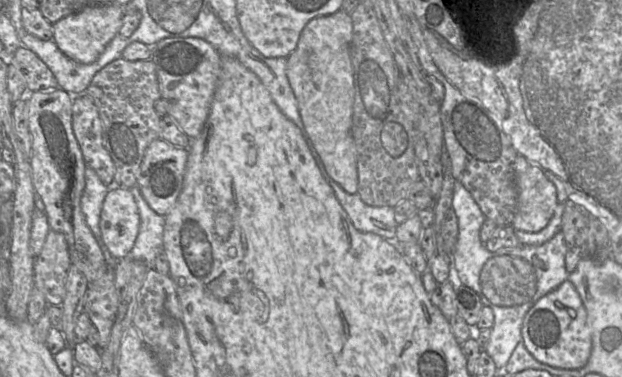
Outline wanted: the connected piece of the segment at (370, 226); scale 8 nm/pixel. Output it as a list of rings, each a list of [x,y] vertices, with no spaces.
[[[321,171],[324,179],[333,189],[334,194],[359,232],[375,233],[380,237],[395,242],[398,226],[393,207],[373,207],[362,201],[358,193],[349,194],[337,184],[326,171]]]

